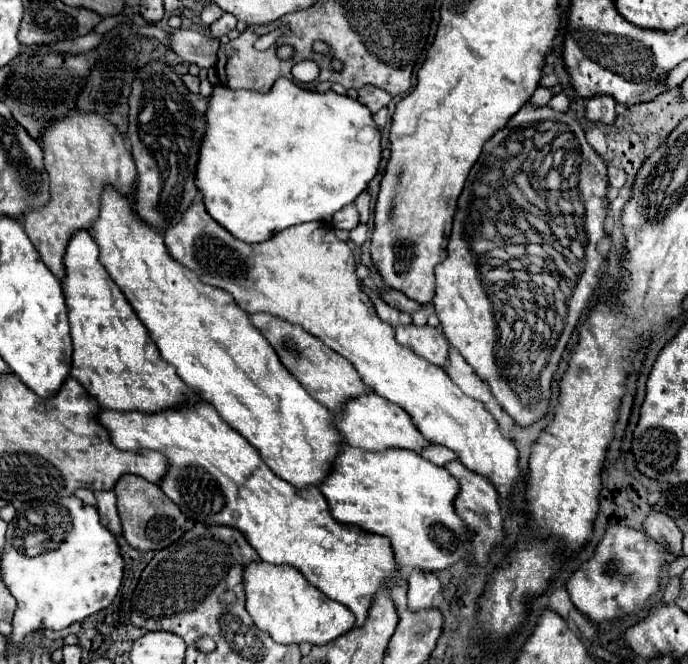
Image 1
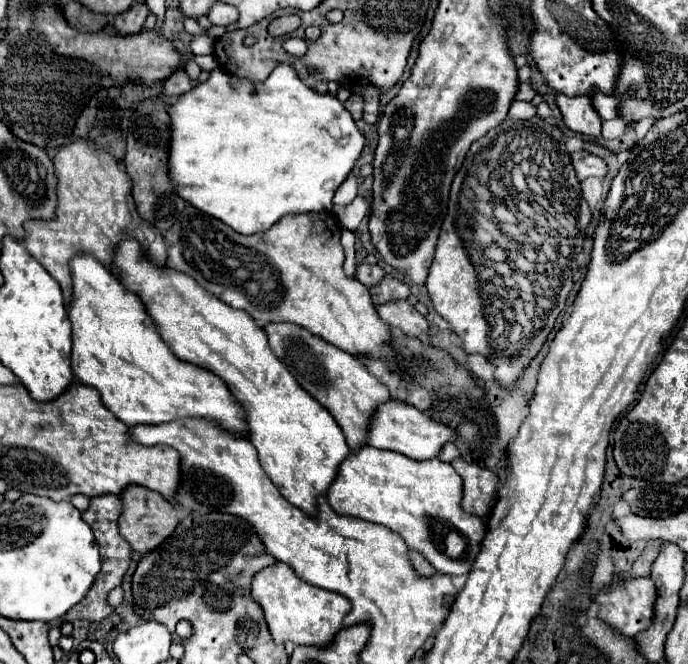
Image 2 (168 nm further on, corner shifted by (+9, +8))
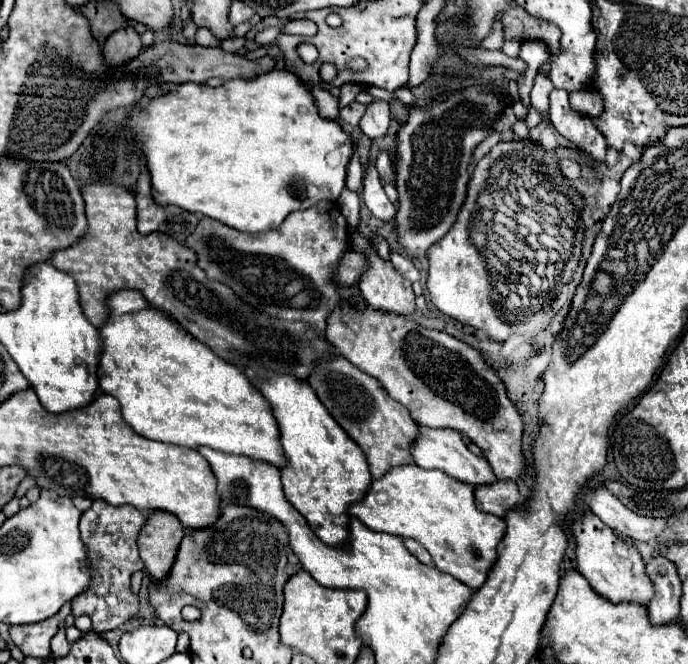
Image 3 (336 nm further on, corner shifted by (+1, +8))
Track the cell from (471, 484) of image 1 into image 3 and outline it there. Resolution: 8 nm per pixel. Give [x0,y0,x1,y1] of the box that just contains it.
[475,481,523,517]

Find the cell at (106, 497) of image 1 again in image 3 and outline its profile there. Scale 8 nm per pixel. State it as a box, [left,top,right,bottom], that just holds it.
[73,499,147,633]

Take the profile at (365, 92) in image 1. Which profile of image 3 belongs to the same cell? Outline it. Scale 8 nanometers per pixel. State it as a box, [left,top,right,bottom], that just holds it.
[341,101,365,127]

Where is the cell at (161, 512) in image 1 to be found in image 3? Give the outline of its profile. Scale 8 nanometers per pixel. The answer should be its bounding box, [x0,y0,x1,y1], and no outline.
[137,511,185,579]

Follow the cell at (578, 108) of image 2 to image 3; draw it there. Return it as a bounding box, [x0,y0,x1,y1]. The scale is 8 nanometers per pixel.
[551,89,607,163]

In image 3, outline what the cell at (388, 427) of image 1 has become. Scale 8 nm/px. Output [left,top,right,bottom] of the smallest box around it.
[411,427,497,487]

